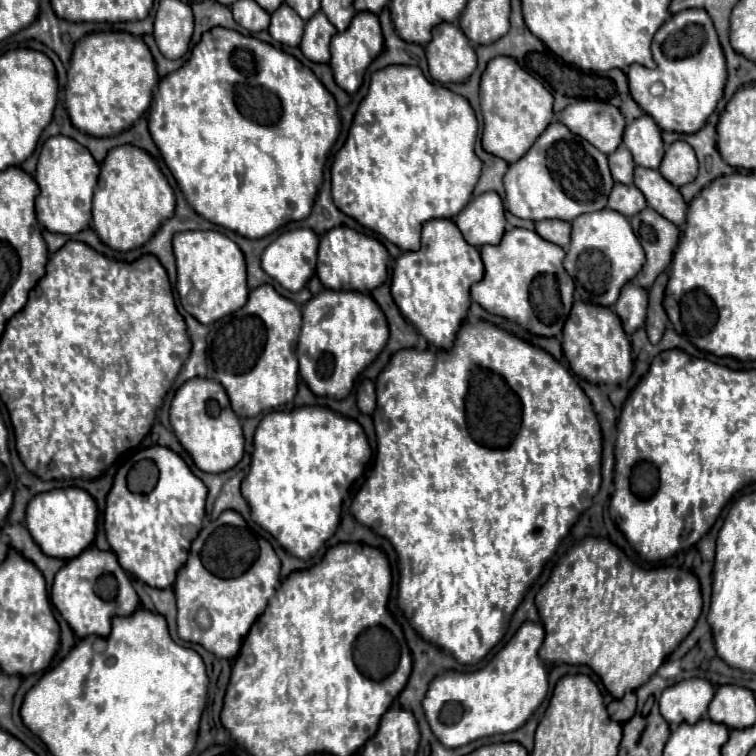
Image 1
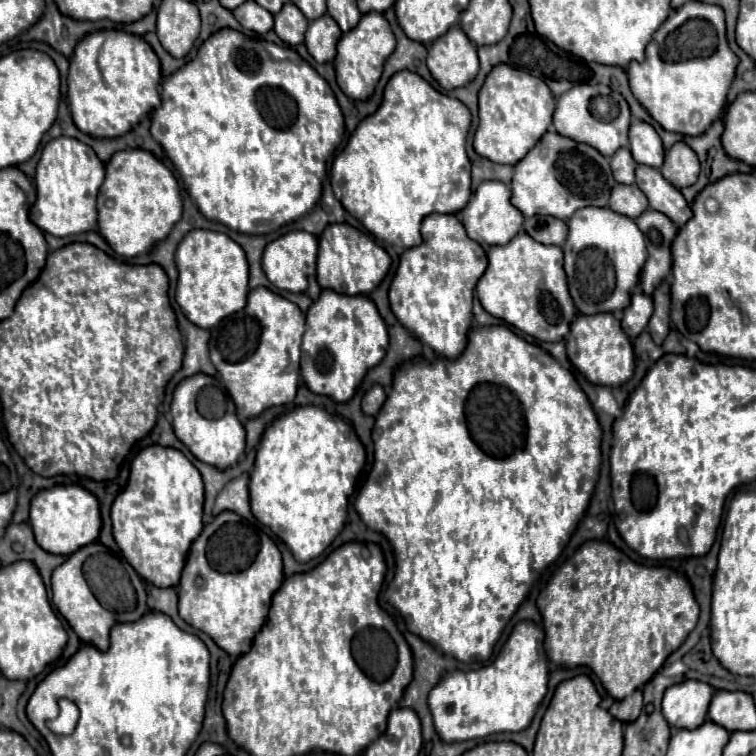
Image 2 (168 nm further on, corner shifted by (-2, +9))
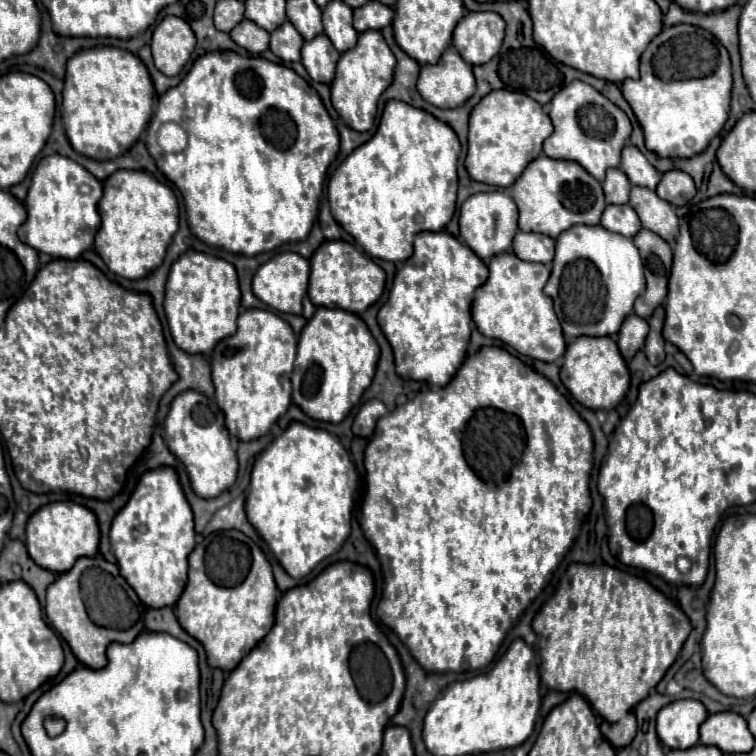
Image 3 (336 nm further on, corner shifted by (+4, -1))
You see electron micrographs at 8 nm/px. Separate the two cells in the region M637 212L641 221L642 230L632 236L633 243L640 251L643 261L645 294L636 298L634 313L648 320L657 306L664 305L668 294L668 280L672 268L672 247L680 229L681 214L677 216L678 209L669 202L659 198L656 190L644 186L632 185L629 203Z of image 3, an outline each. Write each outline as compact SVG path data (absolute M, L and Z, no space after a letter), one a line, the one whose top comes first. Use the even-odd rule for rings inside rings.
M632 185L629 203L637 212L642 228L651 230L668 244L674 245L680 229L681 214L669 202L659 198L656 190Z
M646 228L639 230L632 239L640 251L645 278L645 294L636 298L634 313L648 320L657 306L666 301L673 246Z

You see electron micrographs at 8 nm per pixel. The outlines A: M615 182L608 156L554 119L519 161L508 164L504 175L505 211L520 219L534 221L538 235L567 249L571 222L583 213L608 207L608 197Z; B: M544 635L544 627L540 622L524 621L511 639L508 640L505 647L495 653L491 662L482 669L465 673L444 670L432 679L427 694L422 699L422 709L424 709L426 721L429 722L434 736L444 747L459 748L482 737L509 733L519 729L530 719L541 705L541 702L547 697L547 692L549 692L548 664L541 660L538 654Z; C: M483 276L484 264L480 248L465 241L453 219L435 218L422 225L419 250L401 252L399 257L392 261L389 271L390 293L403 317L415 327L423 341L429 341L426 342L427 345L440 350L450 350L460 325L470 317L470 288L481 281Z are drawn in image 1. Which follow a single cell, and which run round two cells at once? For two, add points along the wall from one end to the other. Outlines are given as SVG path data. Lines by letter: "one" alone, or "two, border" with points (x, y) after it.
A: two, border (535, 222), (544, 218), (561, 218), (570, 222)
B: one
C: one

